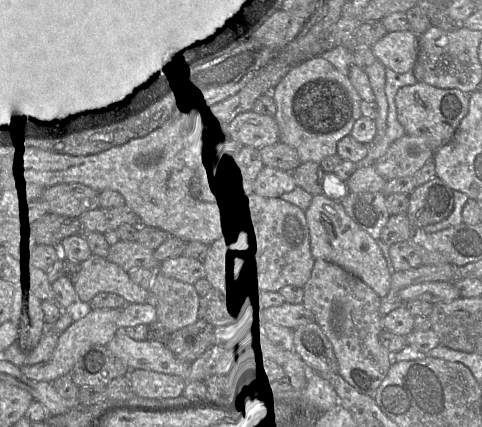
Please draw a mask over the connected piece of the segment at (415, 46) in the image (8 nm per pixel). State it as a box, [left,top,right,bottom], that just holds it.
[372,30,419,74]

